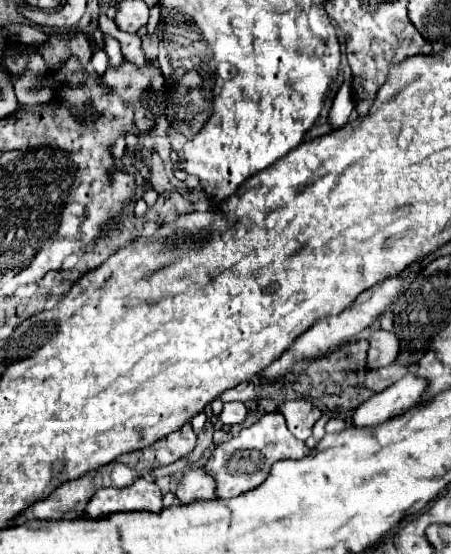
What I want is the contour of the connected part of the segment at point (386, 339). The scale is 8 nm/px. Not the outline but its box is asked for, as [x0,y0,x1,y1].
[367,329,399,367]

